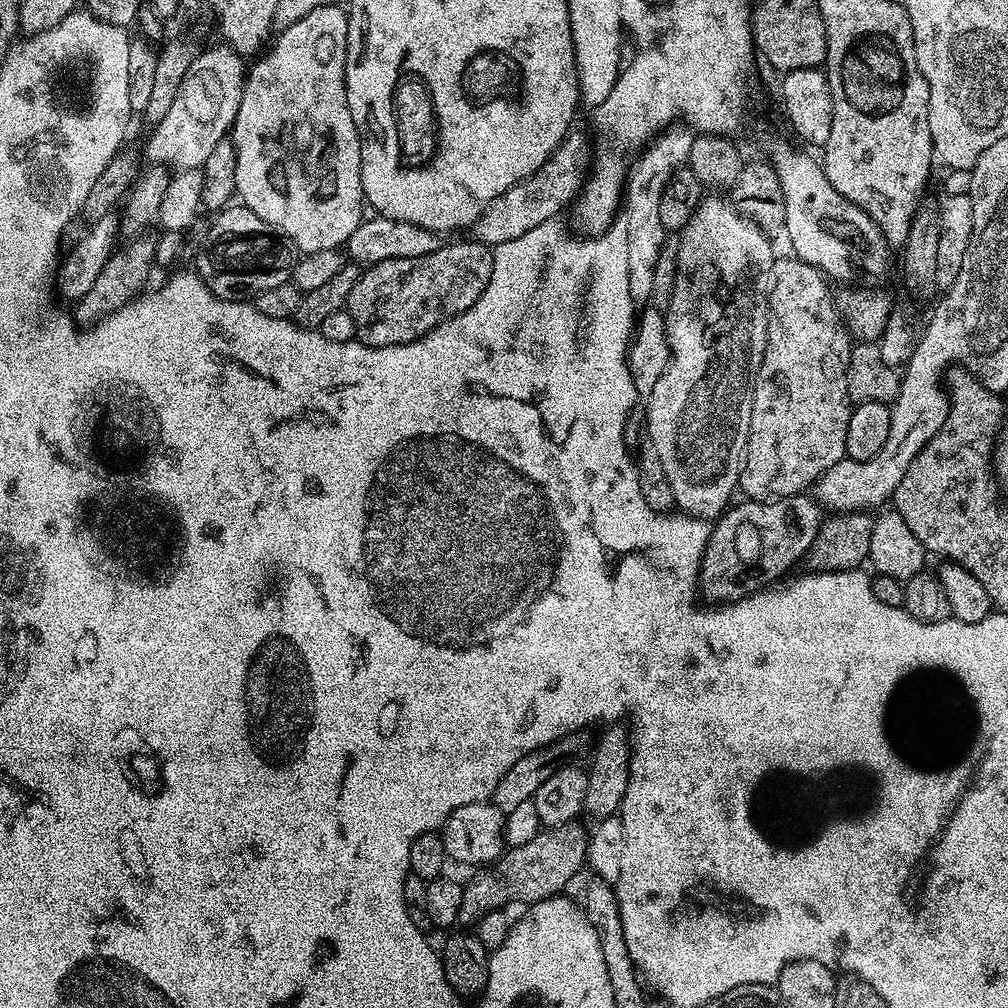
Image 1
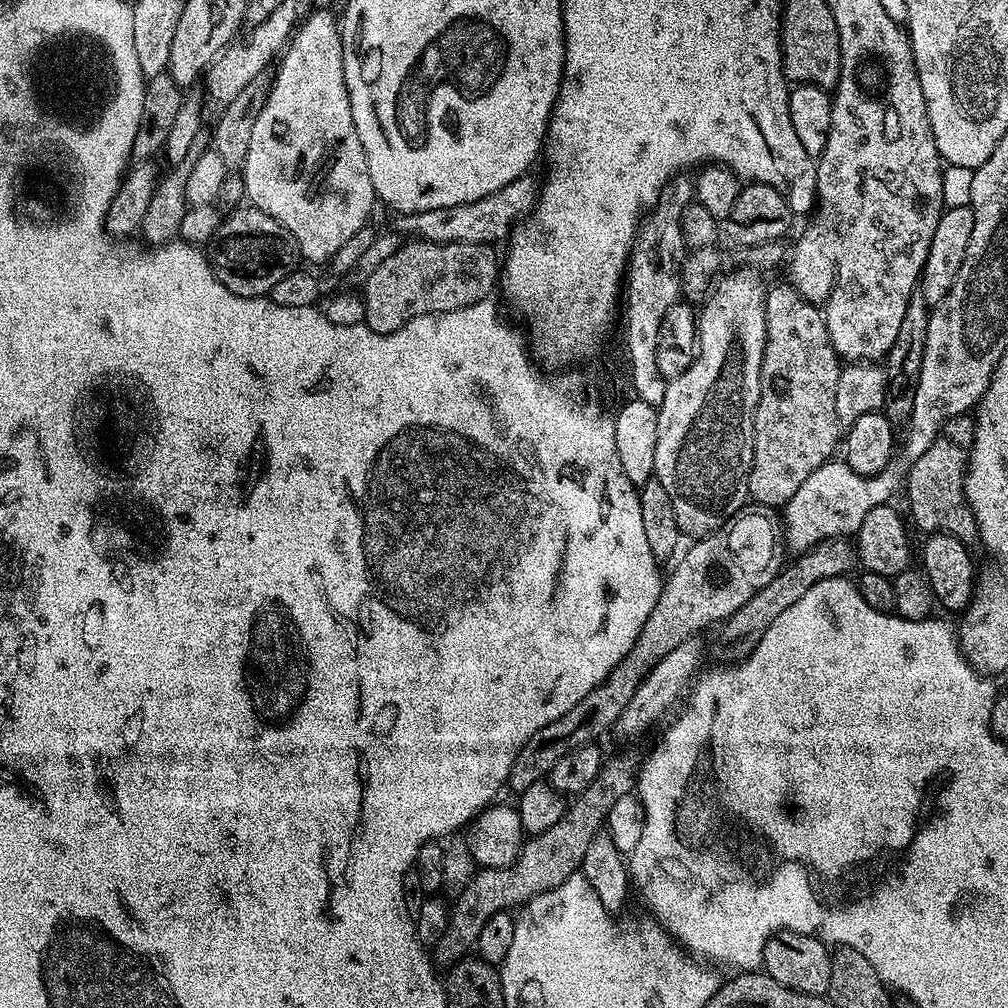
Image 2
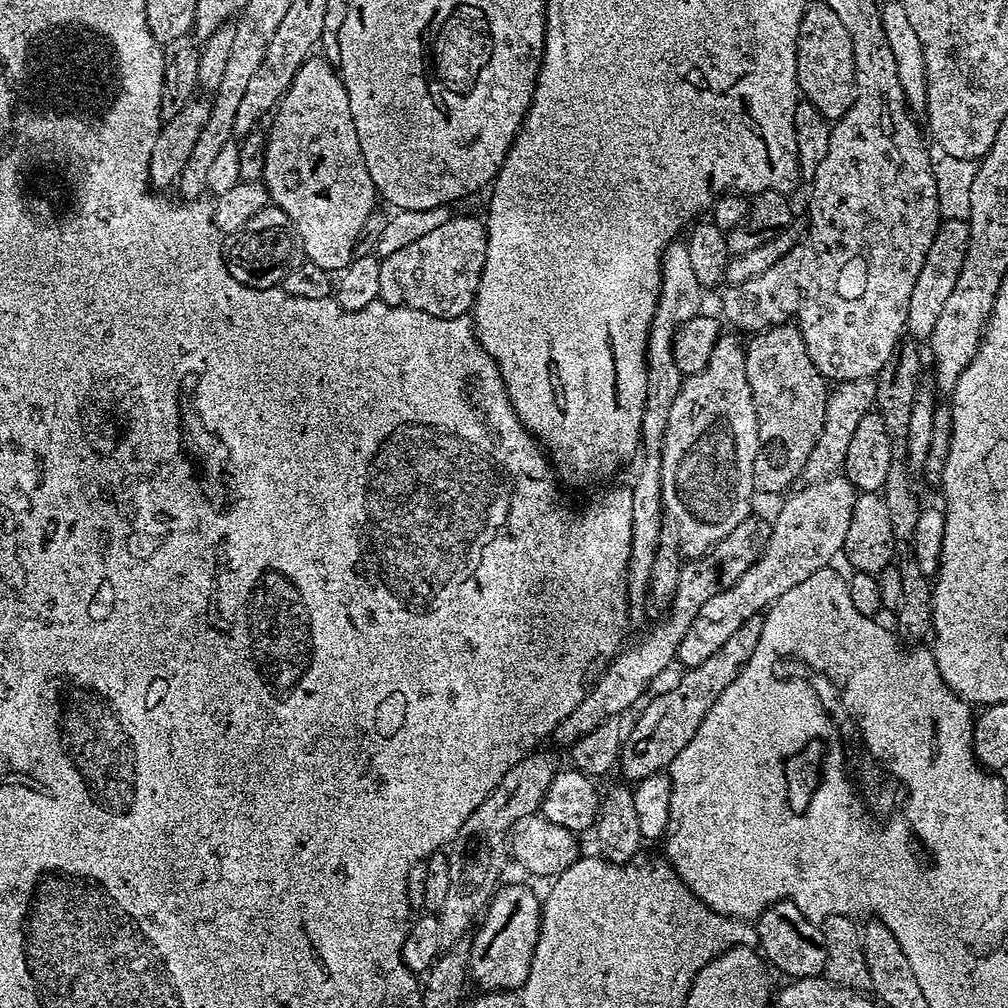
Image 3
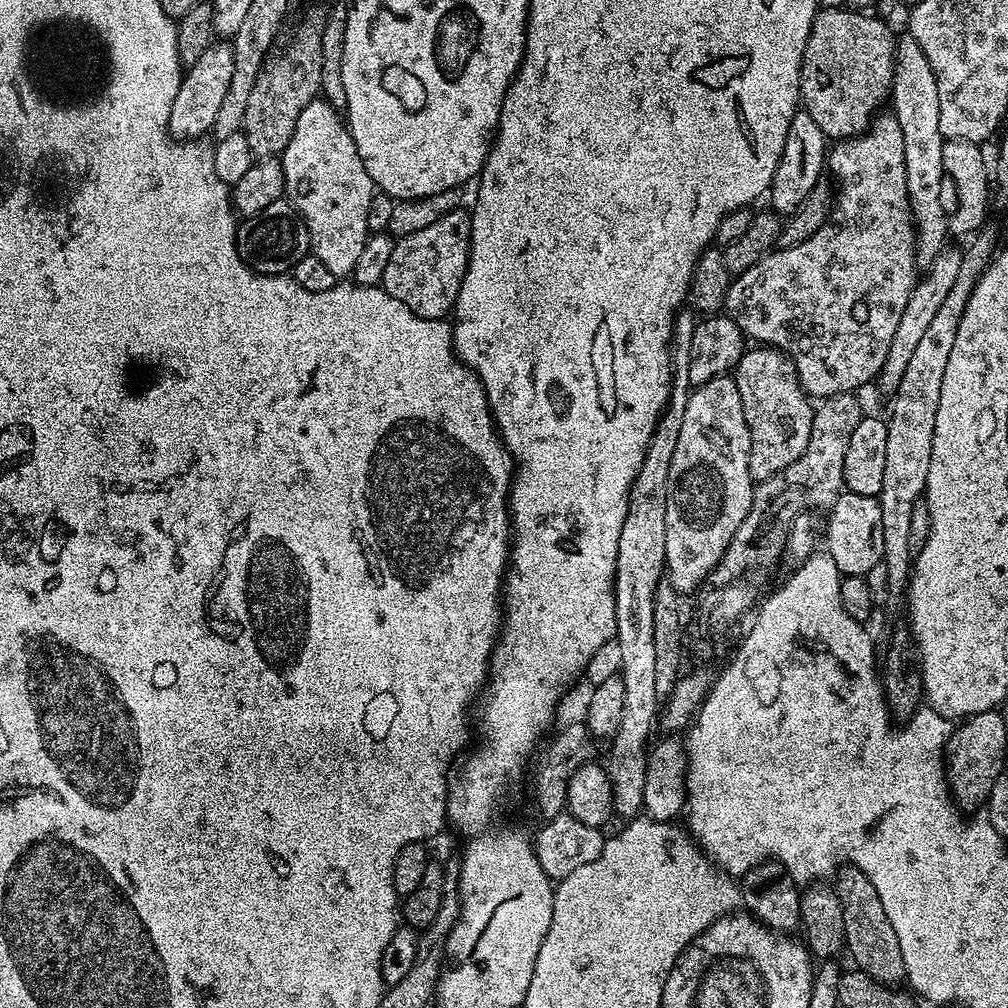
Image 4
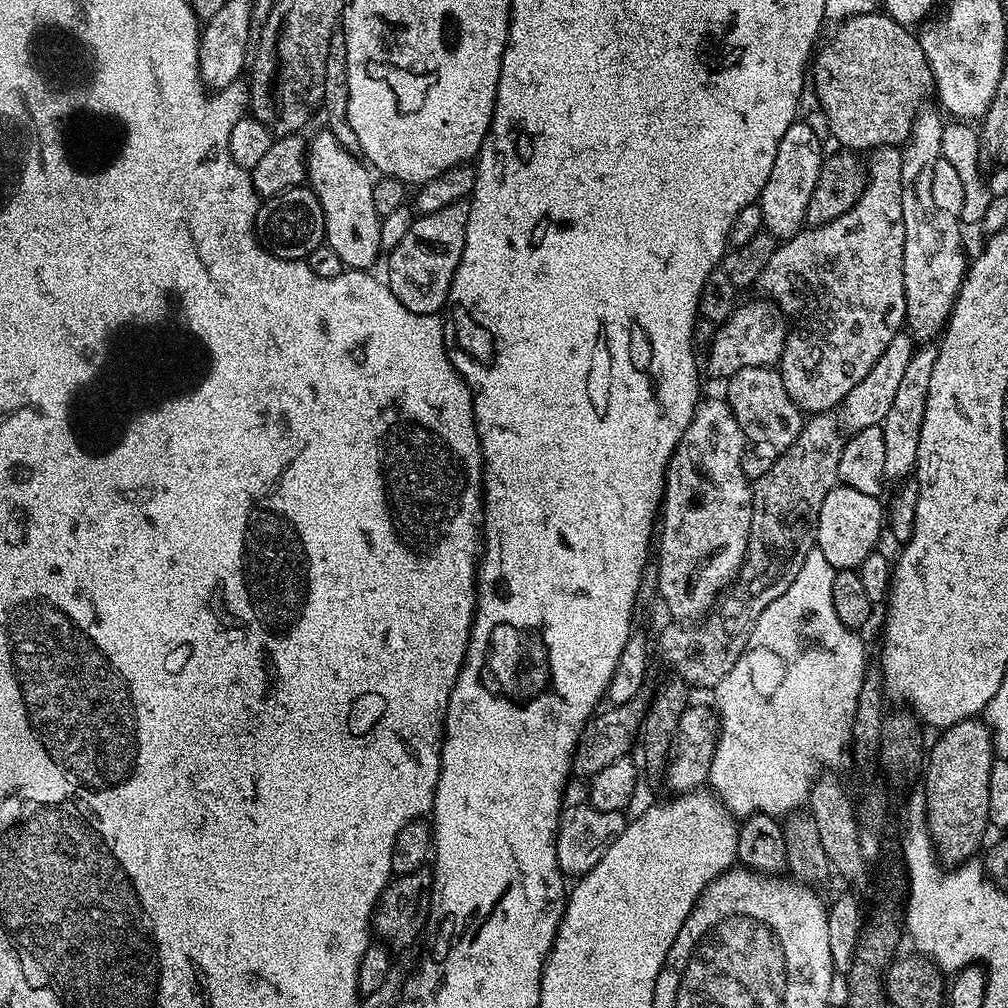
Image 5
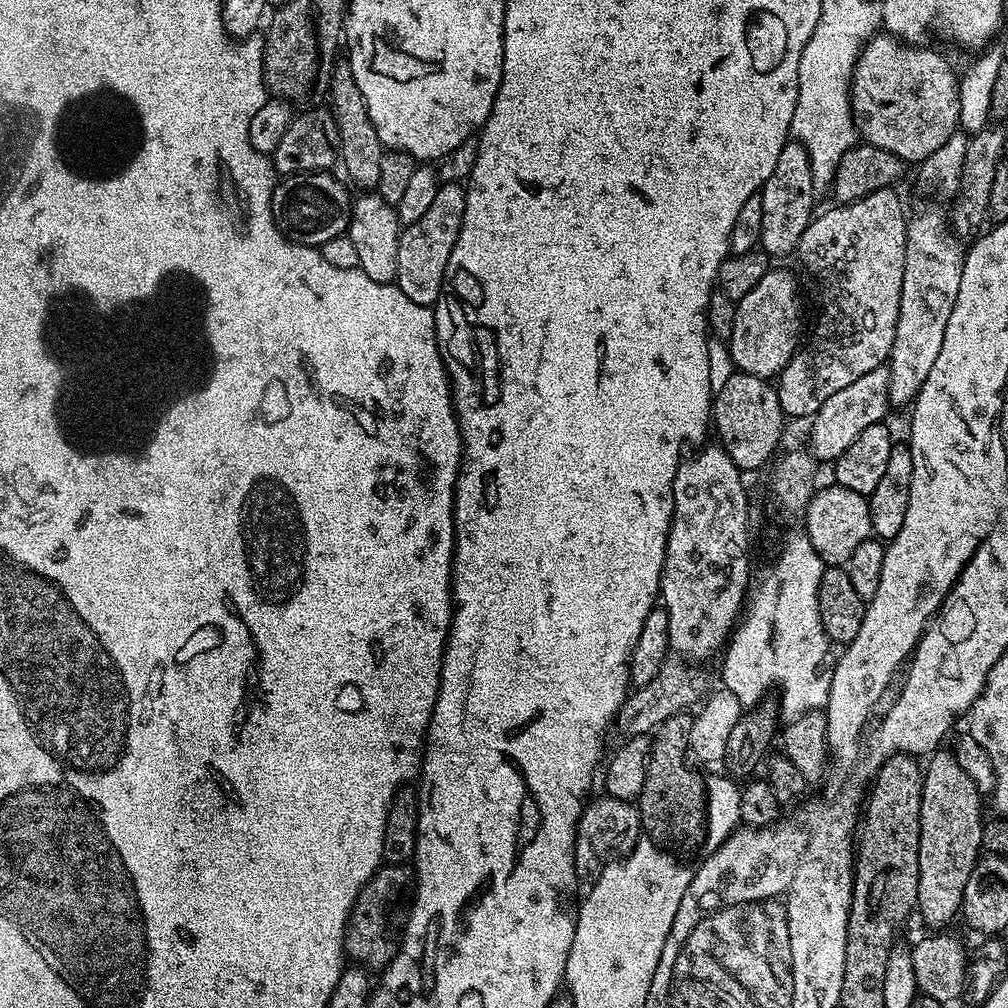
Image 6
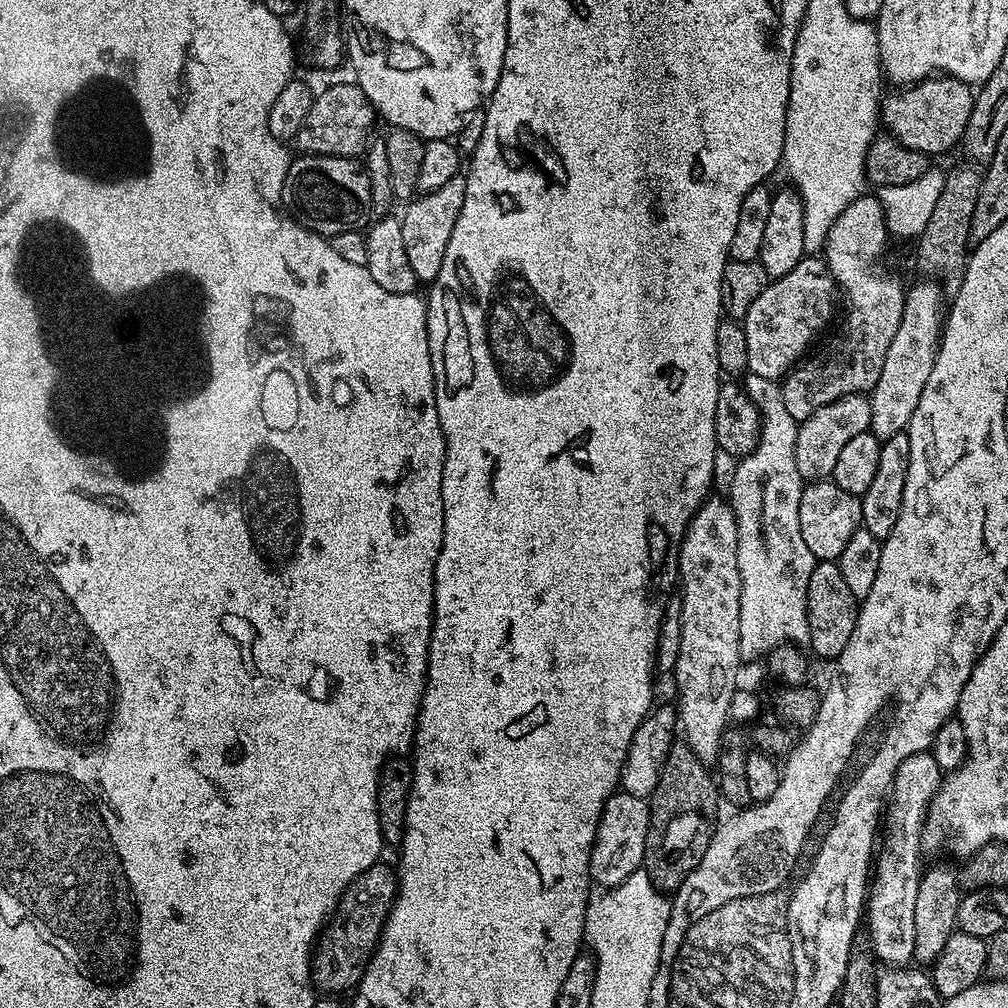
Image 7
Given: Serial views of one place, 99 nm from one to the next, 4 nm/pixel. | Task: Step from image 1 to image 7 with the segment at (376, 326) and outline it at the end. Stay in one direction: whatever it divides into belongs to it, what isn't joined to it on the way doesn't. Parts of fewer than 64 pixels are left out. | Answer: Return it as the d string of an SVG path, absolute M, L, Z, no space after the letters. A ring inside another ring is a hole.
M458 175L450 178L450 182L438 186L438 190L417 195L405 207L409 208L405 210L404 216L399 217L406 262L410 262L410 270L414 270L417 281L431 282L438 278L438 270L442 270L442 258L446 258L446 245L450 242L454 222L458 222L458 214L465 198L466 182L463 175Z

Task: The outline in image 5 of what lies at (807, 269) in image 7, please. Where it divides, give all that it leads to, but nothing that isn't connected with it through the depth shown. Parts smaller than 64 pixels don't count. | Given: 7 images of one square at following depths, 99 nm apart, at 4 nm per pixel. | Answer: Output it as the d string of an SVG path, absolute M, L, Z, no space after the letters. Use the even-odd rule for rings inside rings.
M759 299L749 304L741 303L729 319L715 329L716 341L708 348L708 368L714 375L727 378L739 368L770 368L779 365L790 328L784 313L771 299Z

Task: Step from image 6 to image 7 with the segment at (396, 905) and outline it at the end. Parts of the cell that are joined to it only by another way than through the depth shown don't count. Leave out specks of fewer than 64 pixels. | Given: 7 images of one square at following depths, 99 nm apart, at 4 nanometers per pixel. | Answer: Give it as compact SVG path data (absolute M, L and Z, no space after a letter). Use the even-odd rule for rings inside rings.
M378 862L370 866L342 894L337 902L330 919L325 923L312 953L312 983L321 993L340 994L355 989L360 979L364 977L364 971L368 969L368 963L372 961L372 955L376 952L376 943L380 941L380 931L384 929L384 923L388 917L388 911L392 909L392 903L396 901L396 886L398 883L398 872L385 862Z

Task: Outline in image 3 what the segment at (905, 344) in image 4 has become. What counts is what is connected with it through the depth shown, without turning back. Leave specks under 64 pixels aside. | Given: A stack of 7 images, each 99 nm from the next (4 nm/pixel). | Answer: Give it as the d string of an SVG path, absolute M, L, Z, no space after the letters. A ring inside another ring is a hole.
M944 220L934 234L934 242L930 242L930 250L926 250L922 270L918 270L914 291L910 294L910 310L906 310L906 332L911 339L917 342L927 341L934 326L938 326L942 306L946 306L950 294L954 294L954 285L958 283L962 262L966 262L970 241L972 235L967 220Z

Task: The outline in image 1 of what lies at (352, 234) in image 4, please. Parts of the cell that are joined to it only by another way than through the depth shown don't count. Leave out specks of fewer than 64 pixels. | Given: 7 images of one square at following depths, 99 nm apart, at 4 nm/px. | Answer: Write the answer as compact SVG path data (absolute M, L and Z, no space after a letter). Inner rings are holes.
M339 3L322 6L318 10L310 10L306 18L298 18L290 27L279 33L280 37L272 44L272 49L247 71L244 82L244 93L238 106L238 112L232 122L230 139L236 150L236 165L234 178L236 179L236 196L243 207L248 208L262 222L266 222L285 238L291 240L293 246L301 253L330 250L347 245L353 234L366 216L366 201L362 190L362 174L360 173L360 135L354 126L354 118L350 114L350 106L346 102L346 86L344 85L344 63L346 62L346 38L348 37L348 14Z

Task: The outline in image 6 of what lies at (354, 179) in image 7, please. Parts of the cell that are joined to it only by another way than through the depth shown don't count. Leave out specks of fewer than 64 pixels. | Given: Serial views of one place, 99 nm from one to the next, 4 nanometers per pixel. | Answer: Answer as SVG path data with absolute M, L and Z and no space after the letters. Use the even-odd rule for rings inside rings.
M317 170L302 172L295 176L285 176L272 190L272 216L280 231L284 233L284 237L294 241L295 244L318 246L322 242L330 242L330 238L345 235L350 212L346 204L344 208L344 188L334 177L328 175L332 174L324 170Z

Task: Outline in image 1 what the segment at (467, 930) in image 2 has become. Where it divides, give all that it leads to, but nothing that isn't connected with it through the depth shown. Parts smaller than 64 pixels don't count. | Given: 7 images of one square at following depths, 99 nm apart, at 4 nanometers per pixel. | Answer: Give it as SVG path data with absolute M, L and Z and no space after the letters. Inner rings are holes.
M580 822L563 824L557 828L537 831L536 836L517 848L508 848L498 861L500 876L476 876L472 881L464 884L462 894L462 906L460 907L459 923L475 925L488 912L495 912L505 907L511 896L521 896L527 902L537 900L550 900L565 891L564 887L580 872L580 867L585 867L588 858L588 832L580 825Z

